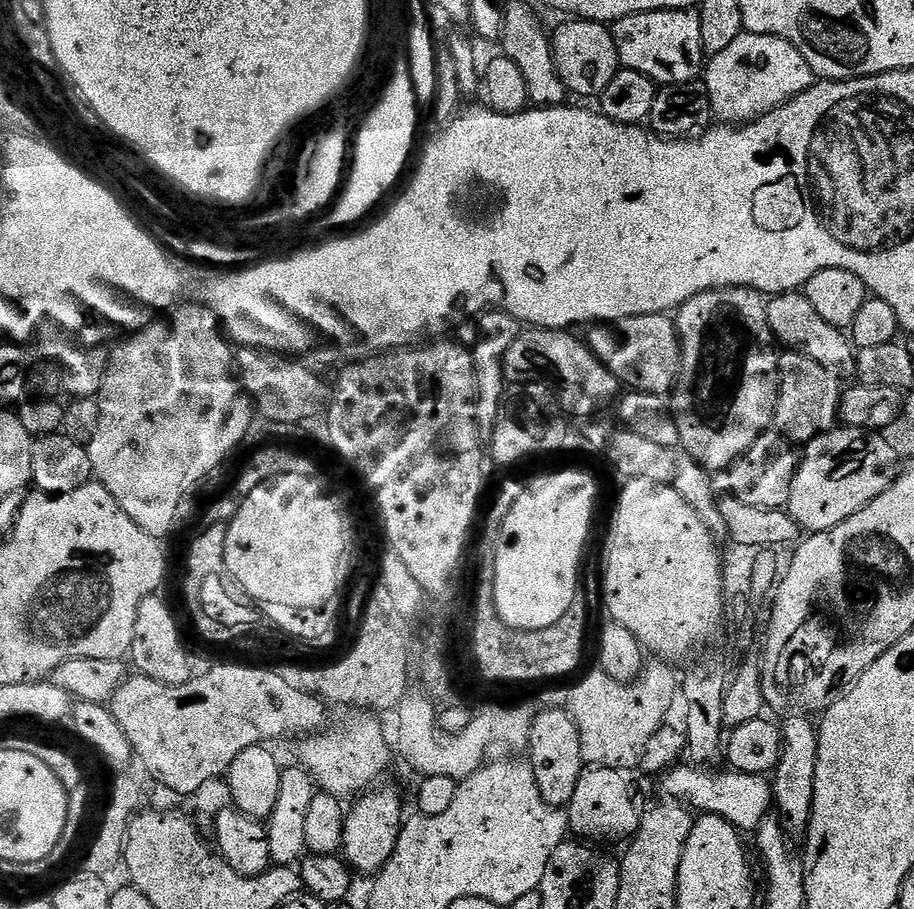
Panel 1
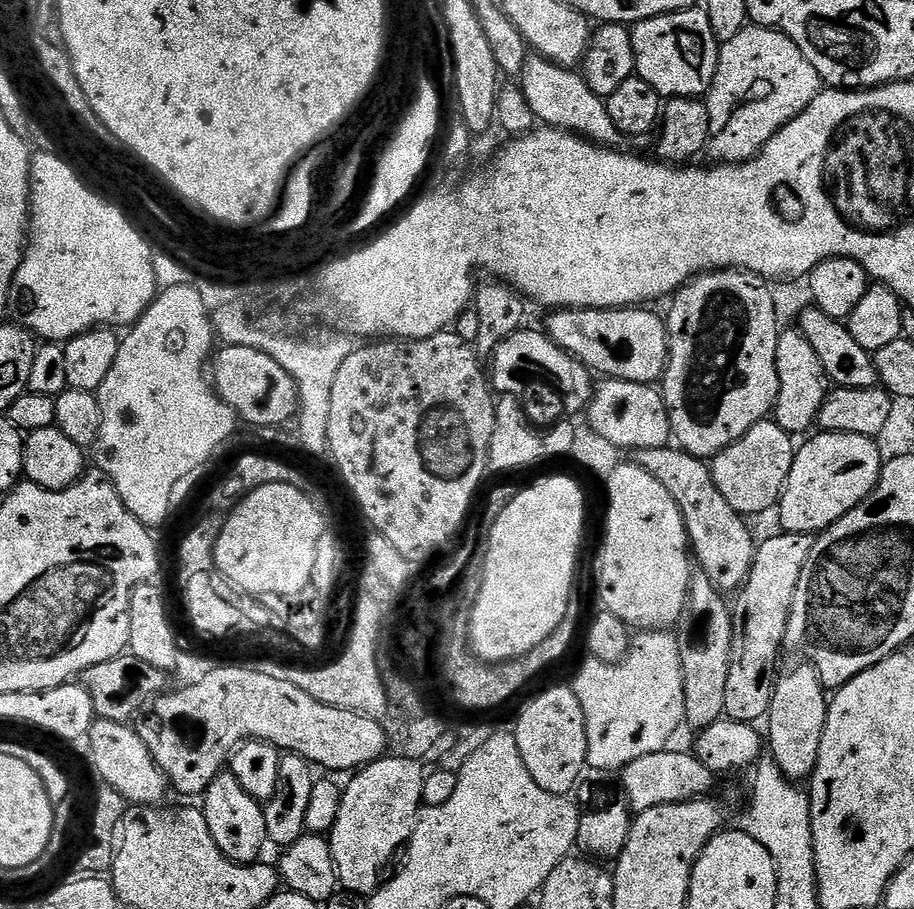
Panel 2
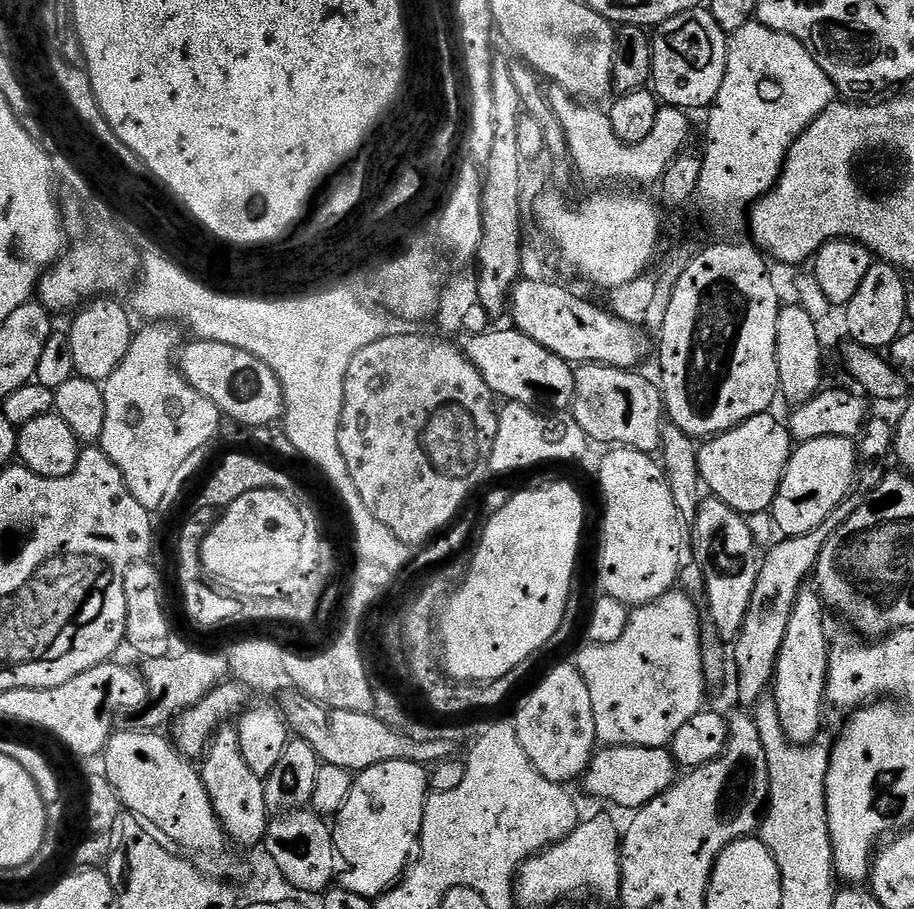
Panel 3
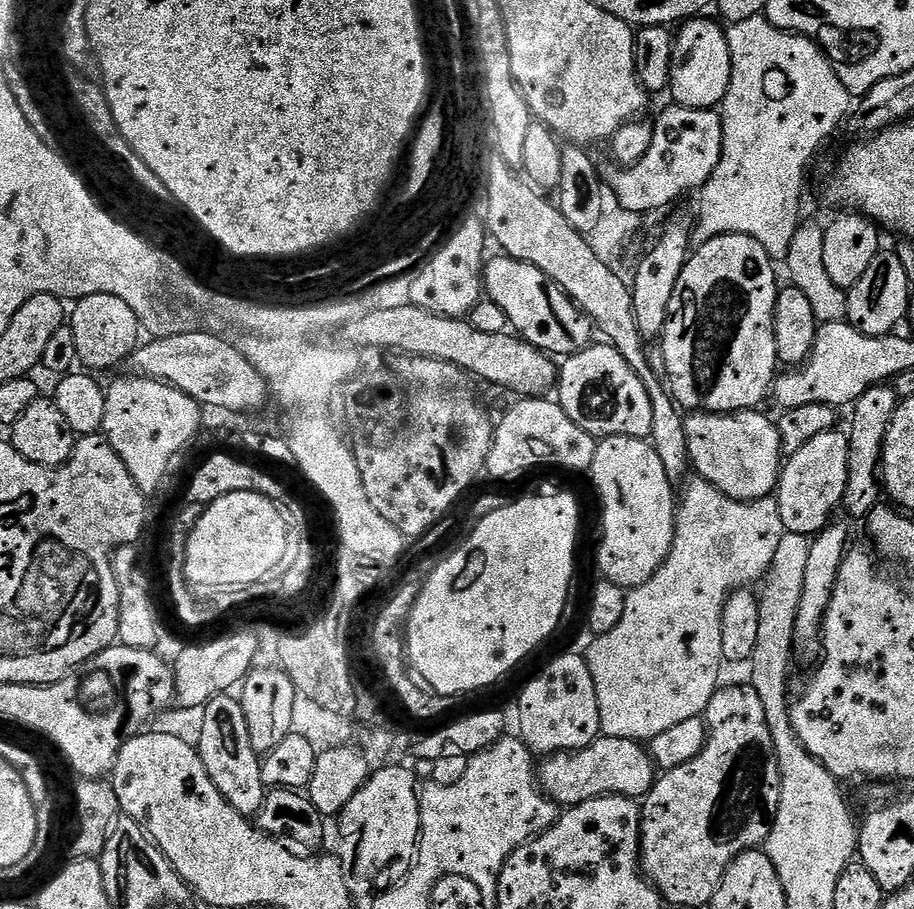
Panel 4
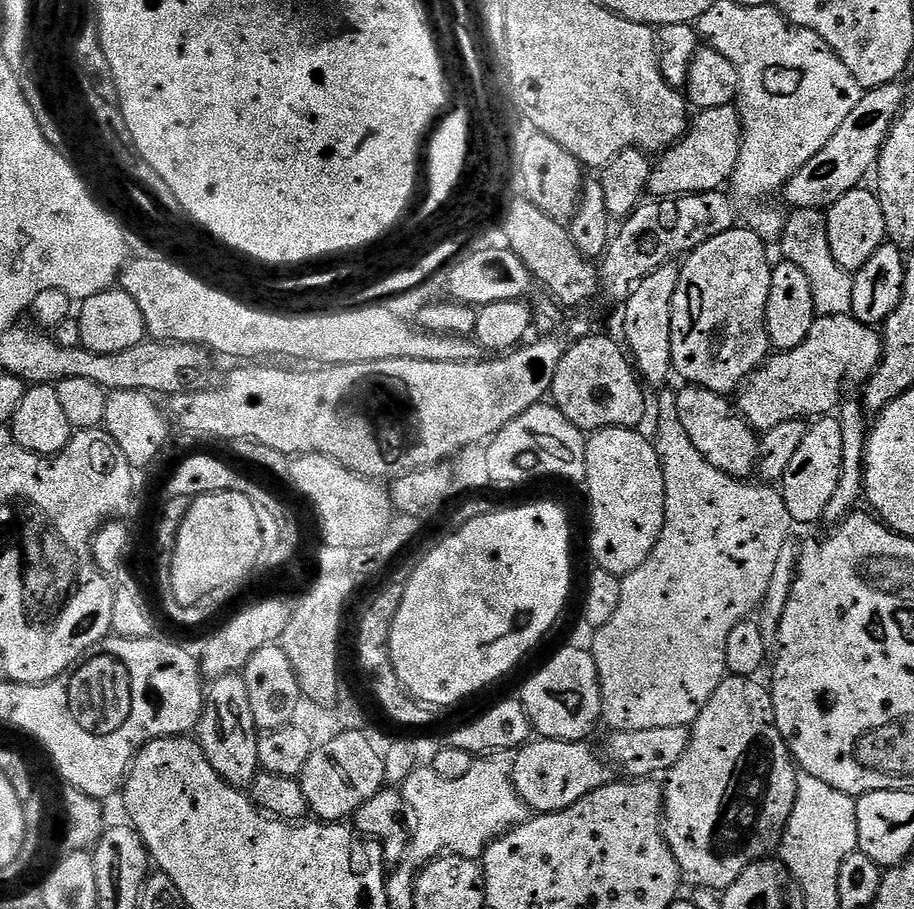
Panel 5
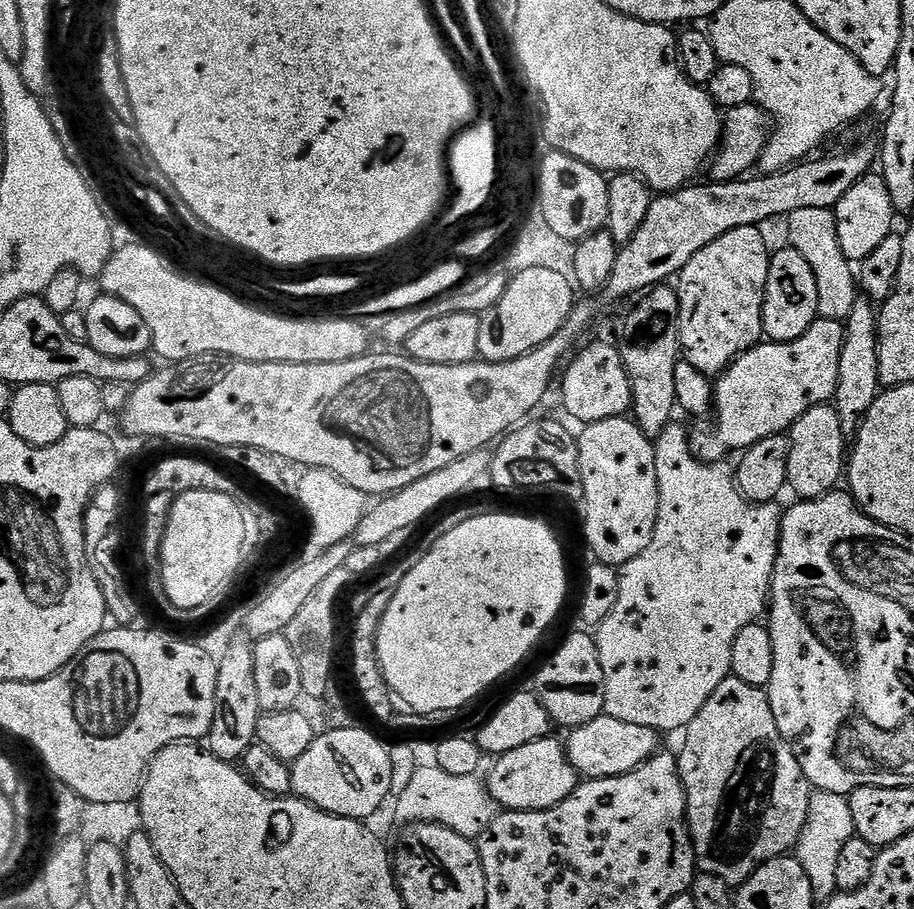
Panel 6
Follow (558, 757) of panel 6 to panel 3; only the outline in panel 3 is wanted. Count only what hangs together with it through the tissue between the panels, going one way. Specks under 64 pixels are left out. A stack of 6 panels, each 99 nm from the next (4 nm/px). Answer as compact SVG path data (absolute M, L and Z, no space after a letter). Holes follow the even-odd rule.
M629 743L601 747L588 763L582 785L590 795L600 800L609 800L620 808L635 810L646 806L678 779L678 765L671 751L667 747L656 747Z

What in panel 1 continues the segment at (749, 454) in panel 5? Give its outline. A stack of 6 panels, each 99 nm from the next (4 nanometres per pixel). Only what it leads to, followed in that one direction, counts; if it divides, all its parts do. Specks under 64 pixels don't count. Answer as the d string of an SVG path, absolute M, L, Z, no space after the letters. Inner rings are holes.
M769 430L762 433L754 442L754 446L750 446L750 450L746 450L746 454L738 457L736 463L728 469L727 491L746 506L760 507L763 511L787 509L797 463L798 452L794 445L779 432Z

